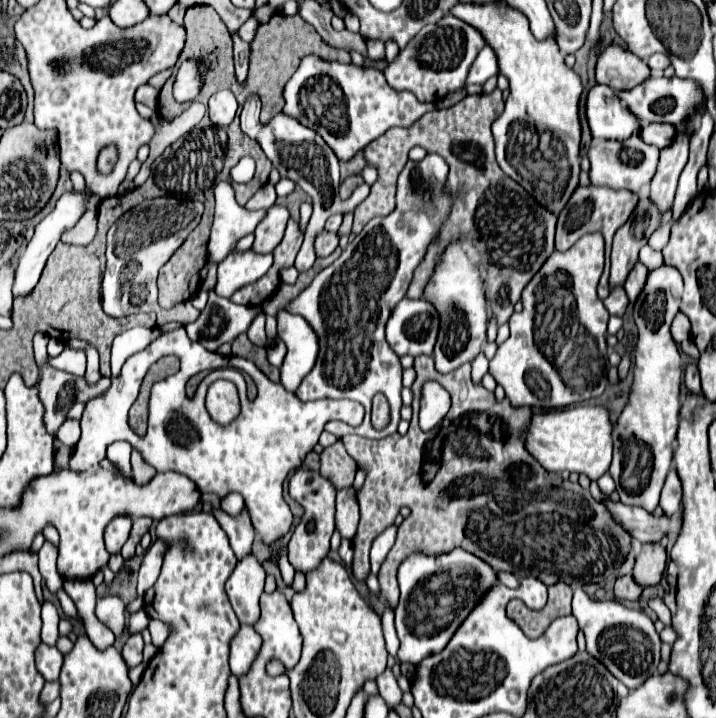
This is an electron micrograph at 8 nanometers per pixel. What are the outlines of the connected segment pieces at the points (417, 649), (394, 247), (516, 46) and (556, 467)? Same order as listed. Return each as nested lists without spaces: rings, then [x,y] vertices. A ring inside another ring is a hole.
[[[454,548],[438,556],[428,556],[424,552],[410,554],[398,568],[400,596],[394,610],[400,640],[398,662],[420,664],[426,656],[442,652],[456,628],[460,628],[466,616],[474,610],[476,602],[480,602],[496,582],[496,570],[464,548]]]
[[[428,154],[424,160],[414,162],[408,160],[404,170],[400,172],[398,178],[398,192],[396,192],[396,208],[388,216],[378,216],[372,218],[364,230],[348,244],[348,248],[342,252],[342,256],[332,262],[328,268],[316,274],[312,284],[288,306],[290,312],[296,312],[304,316],[312,328],[316,328],[316,334],[320,336],[320,356],[316,360],[316,366],[312,372],[302,380],[300,388],[296,390],[296,396],[302,402],[314,402],[322,398],[348,398],[356,400],[366,408],[364,422],[360,426],[350,426],[340,420],[330,420],[324,428],[332,432],[336,438],[342,438],[346,434],[358,434],[364,438],[386,438],[398,430],[400,422],[400,408],[402,408],[402,364],[398,354],[390,348],[386,340],[386,322],[392,314],[392,310],[398,306],[398,302],[406,296],[408,286],[412,282],[412,274],[416,266],[424,260],[428,246],[436,236],[440,234],[444,222],[450,216],[452,210],[452,200],[446,190],[446,178],[448,178],[448,164],[440,154]],[[376,392],[382,392],[388,396],[390,402],[390,424],[384,430],[374,430],[370,424],[370,406],[372,406],[372,396]]]
[[[458,2],[452,8],[452,14],[482,32],[498,54],[500,74],[508,76],[510,80],[506,108],[492,124],[500,168],[506,176],[514,178],[524,190],[528,190],[540,206],[560,216],[570,196],[578,188],[582,136],[580,96],[584,92],[580,76],[572,68],[566,68],[564,56],[558,54],[554,40],[552,44],[548,44],[548,40],[538,42],[528,28],[528,18],[504,2],[486,6]],[[506,130],[510,130],[508,138],[504,138]]]
[[[576,406],[554,412],[538,412],[526,436],[526,448],[548,472],[578,472],[590,480],[598,480],[608,472],[612,462],[612,422],[610,410],[604,406]]]

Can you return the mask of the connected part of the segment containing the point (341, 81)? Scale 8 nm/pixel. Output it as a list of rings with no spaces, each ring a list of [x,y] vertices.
[[[306,56],[300,68],[284,86],[284,108],[282,112],[290,118],[296,118],[302,126],[318,132],[324,142],[334,150],[338,160],[350,160],[356,152],[364,150],[376,136],[384,134],[392,126],[412,126],[426,112],[436,110],[436,104],[422,104],[412,96],[412,92],[396,92],[388,86],[384,74],[376,68],[360,68],[354,64],[324,62],[316,56]]]

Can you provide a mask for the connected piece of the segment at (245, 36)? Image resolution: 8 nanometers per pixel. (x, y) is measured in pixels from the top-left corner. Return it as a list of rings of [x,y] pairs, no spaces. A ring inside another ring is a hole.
[[[252,16],[250,20],[246,20],[246,22],[240,26],[240,30],[238,30],[238,36],[240,36],[244,42],[250,42],[250,40],[254,38],[254,32],[256,32],[256,28],[258,28],[258,20],[254,20],[254,16]]]

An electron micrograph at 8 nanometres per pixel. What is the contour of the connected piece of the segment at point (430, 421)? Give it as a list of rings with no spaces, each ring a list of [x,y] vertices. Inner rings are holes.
[[[432,381],[426,382],[422,389],[422,398],[419,410],[419,426],[422,430],[432,430],[442,420],[451,406],[448,393],[435,393],[432,389]]]

